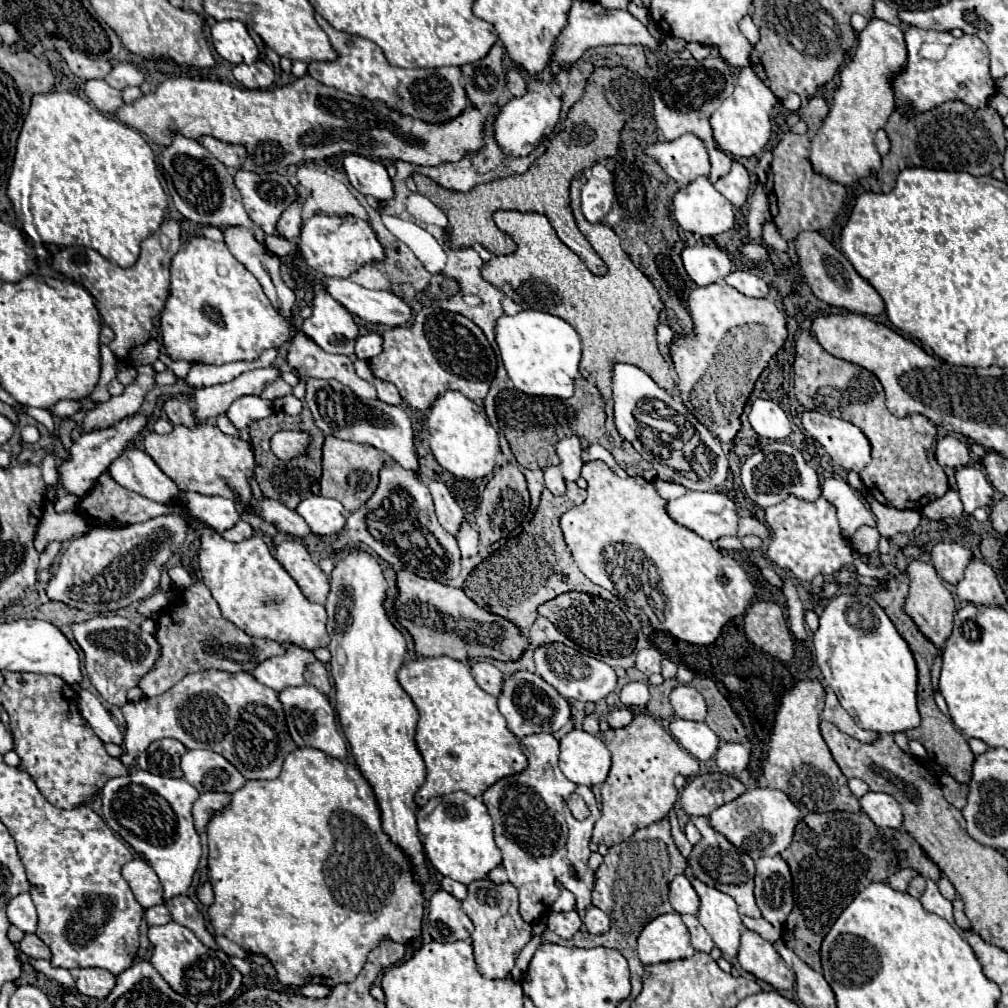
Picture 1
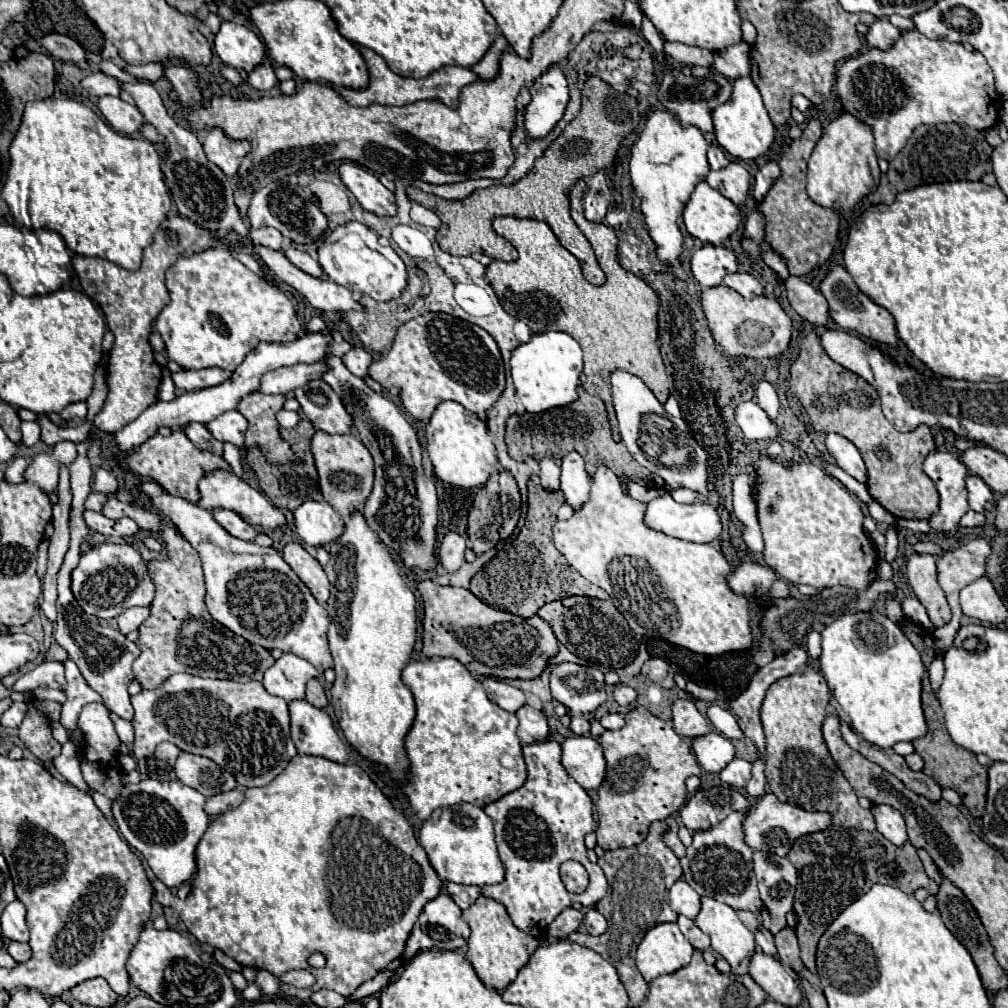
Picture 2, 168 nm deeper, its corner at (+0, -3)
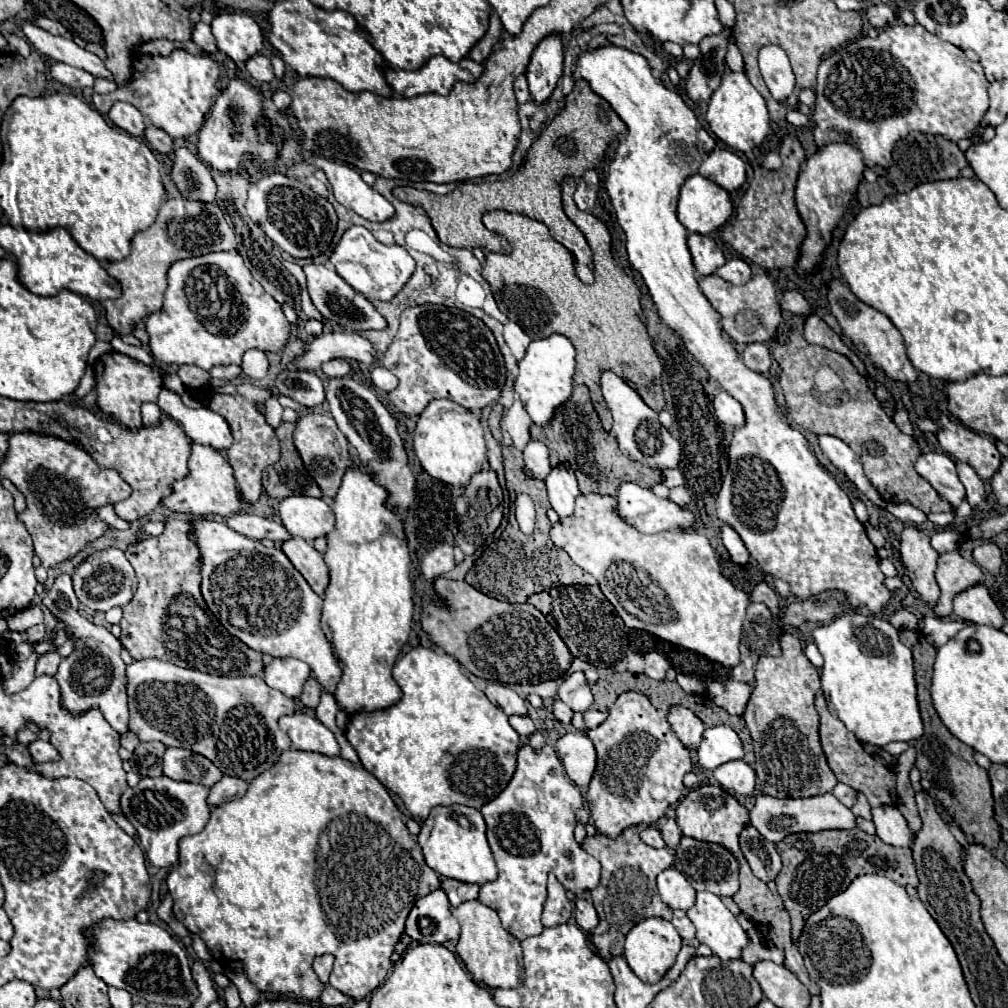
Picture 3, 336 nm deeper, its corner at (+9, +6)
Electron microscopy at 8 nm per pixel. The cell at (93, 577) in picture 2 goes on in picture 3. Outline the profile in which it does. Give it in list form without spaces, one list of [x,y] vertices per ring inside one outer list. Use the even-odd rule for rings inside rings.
[[[105,548],[89,554],[73,572],[73,588],[81,604],[95,612],[107,612],[113,606],[125,606],[135,592],[135,570],[119,548]]]

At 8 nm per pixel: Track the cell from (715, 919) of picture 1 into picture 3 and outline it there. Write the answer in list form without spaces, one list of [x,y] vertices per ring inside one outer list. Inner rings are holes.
[[[697,892],[697,902],[693,908],[687,910],[689,920],[697,928],[697,940],[705,946],[709,946],[721,960],[735,960],[741,958],[741,950],[749,944],[749,938],[745,930],[739,926],[737,918],[727,910],[727,906],[721,902],[719,896],[711,892]]]

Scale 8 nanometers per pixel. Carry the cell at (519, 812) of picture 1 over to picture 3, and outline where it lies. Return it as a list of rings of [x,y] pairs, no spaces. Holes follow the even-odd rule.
[[[529,742],[519,748],[517,770],[507,788],[483,804],[487,840],[495,856],[499,878],[479,890],[479,900],[497,910],[501,924],[517,940],[541,934],[541,910],[547,898],[547,876],[553,872],[565,890],[583,894],[599,884],[601,864],[573,840],[575,812],[583,806],[579,788],[567,778],[553,746],[535,752]]]

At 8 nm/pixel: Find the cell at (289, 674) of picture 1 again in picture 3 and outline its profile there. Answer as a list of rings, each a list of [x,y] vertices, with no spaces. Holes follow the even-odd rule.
[[[291,656],[273,658],[269,666],[263,670],[263,680],[267,686],[283,692],[289,698],[299,698],[305,680],[311,676],[311,668]]]

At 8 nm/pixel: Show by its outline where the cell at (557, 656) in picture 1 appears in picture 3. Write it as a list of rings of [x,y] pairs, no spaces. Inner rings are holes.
[[[571,672],[563,676],[557,696],[561,702],[565,702],[573,712],[585,712],[593,704],[591,686],[585,680],[583,672]]]

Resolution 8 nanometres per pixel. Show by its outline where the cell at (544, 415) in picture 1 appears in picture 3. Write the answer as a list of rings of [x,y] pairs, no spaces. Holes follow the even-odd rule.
[[[575,386],[571,398],[555,410],[555,416],[551,418],[551,424],[547,428],[539,428],[537,424],[531,426],[531,438],[541,440],[551,454],[551,466],[569,462],[577,474],[579,490],[583,494],[597,492],[597,494],[615,494],[623,482],[635,482],[643,488],[651,488],[653,484],[661,482],[661,472],[657,468],[643,466],[629,456],[623,456],[617,448],[617,440],[607,434],[601,426],[601,420],[591,404],[589,388],[587,386]]]

